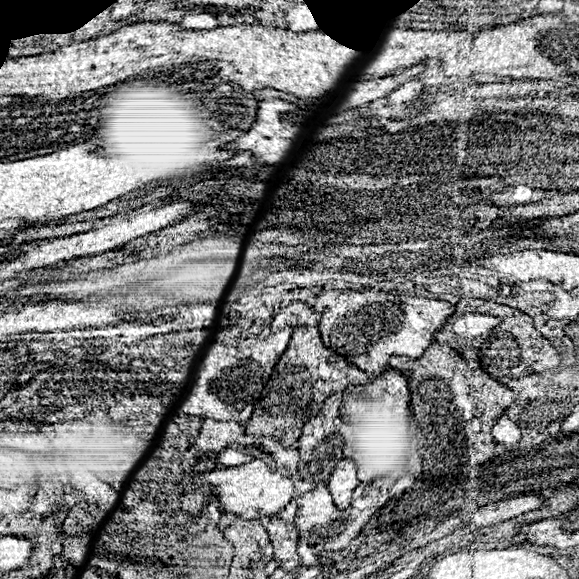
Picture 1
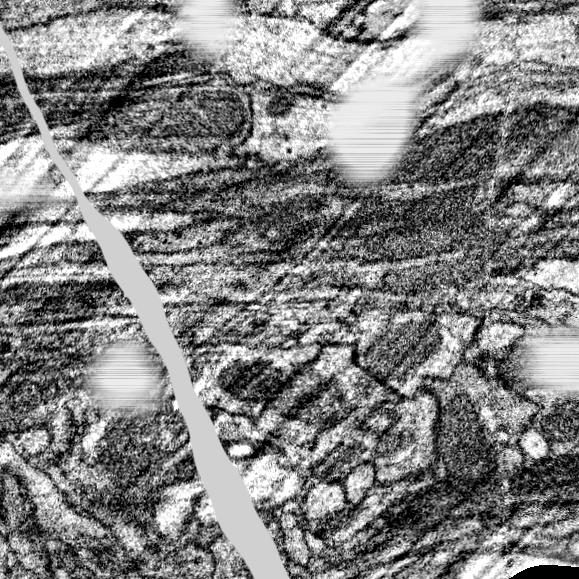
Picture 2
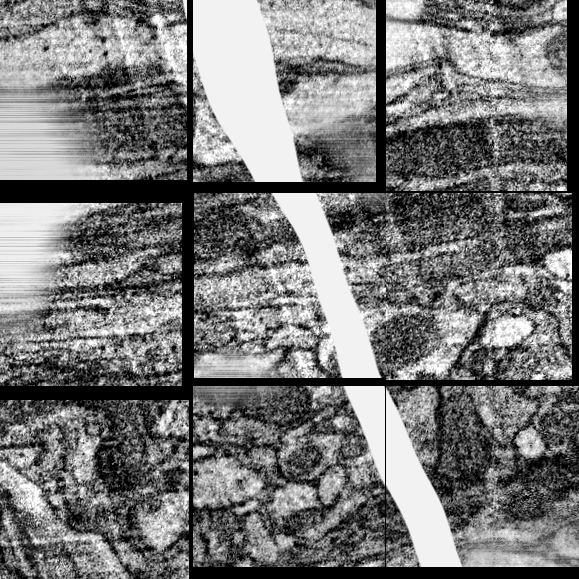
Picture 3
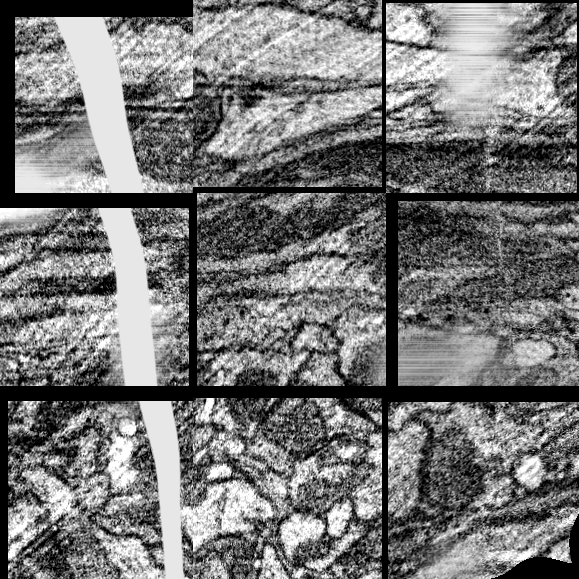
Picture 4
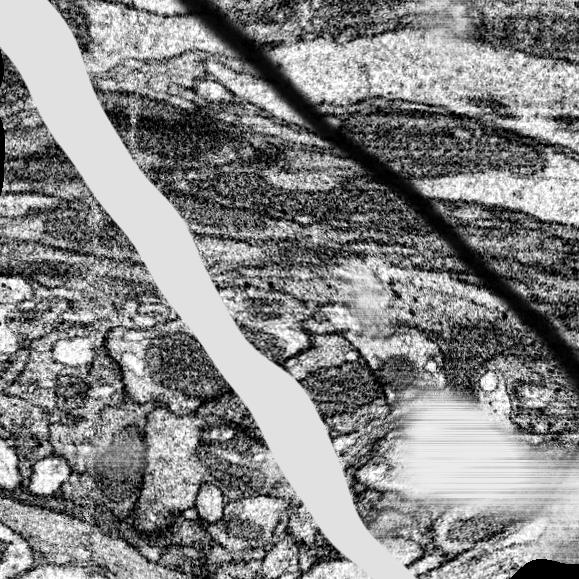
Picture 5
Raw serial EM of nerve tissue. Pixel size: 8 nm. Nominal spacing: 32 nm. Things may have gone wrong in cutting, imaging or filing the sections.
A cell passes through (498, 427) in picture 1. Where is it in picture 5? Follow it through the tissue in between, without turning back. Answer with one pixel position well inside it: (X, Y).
(50, 472)

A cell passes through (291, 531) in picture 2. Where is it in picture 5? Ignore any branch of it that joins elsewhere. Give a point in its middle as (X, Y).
(283, 557)

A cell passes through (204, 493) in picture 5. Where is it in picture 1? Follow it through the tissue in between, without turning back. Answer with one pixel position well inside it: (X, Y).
(341, 484)

